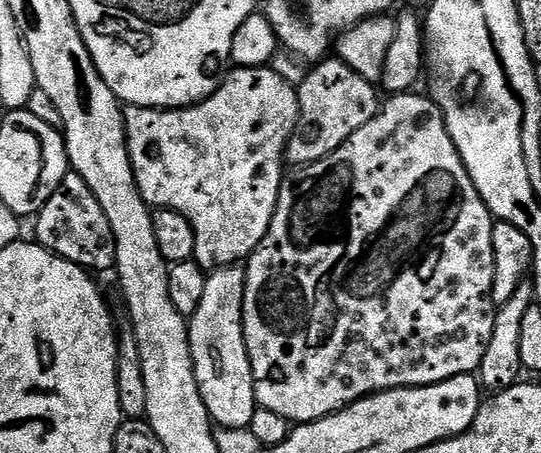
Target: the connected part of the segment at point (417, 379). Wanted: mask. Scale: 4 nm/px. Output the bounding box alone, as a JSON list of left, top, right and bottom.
[243,92,495,424]

